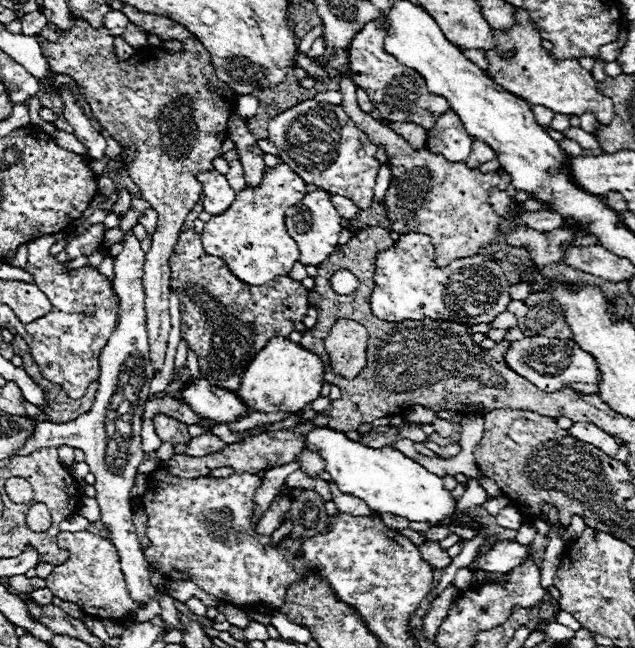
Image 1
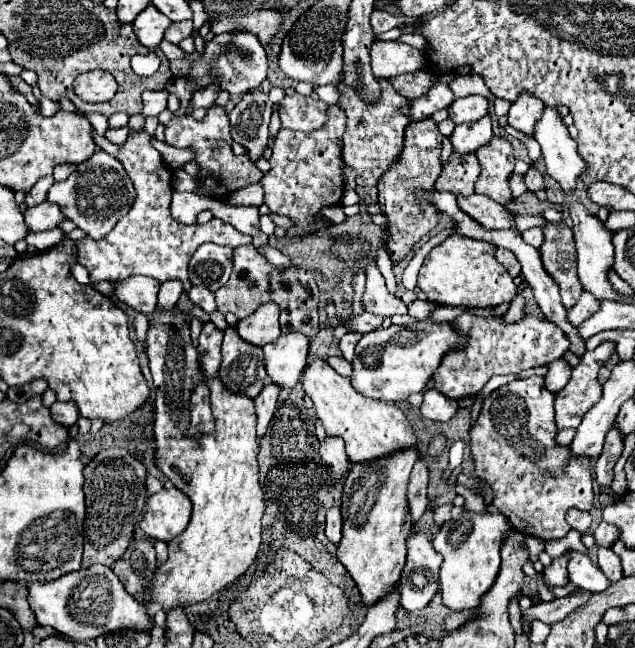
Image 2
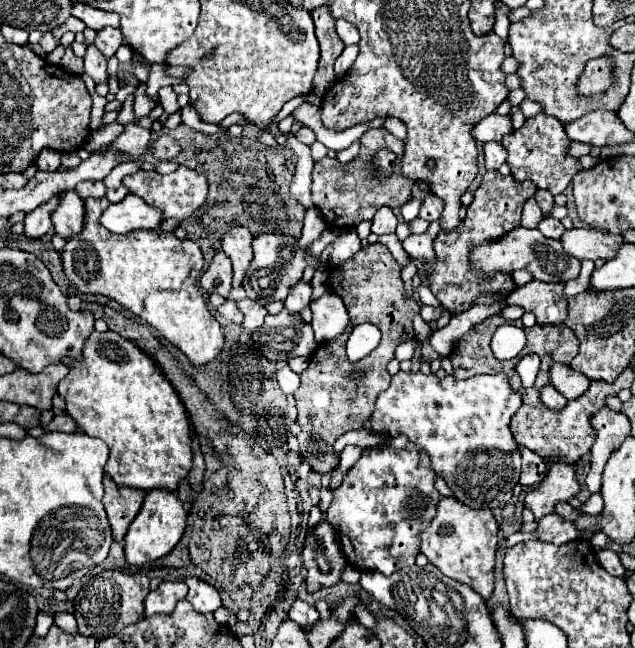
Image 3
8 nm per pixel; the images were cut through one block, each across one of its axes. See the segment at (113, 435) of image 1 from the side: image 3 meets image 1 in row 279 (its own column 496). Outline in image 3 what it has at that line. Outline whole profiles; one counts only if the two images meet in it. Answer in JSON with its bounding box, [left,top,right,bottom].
[472,114,512,142]

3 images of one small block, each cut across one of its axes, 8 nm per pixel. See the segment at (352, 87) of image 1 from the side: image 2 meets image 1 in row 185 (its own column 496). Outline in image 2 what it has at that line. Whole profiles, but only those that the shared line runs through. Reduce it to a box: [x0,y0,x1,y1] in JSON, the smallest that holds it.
[470,376,594,540]

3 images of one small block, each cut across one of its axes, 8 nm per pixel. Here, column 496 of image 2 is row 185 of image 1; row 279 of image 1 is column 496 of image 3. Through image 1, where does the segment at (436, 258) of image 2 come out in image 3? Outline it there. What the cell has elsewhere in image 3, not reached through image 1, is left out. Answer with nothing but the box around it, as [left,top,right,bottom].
[470,228,580,282]

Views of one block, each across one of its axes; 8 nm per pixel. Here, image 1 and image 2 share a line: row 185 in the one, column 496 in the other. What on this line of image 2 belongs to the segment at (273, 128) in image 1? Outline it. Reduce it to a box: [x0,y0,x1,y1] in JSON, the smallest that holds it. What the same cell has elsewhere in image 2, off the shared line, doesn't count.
[434,310,570,400]

